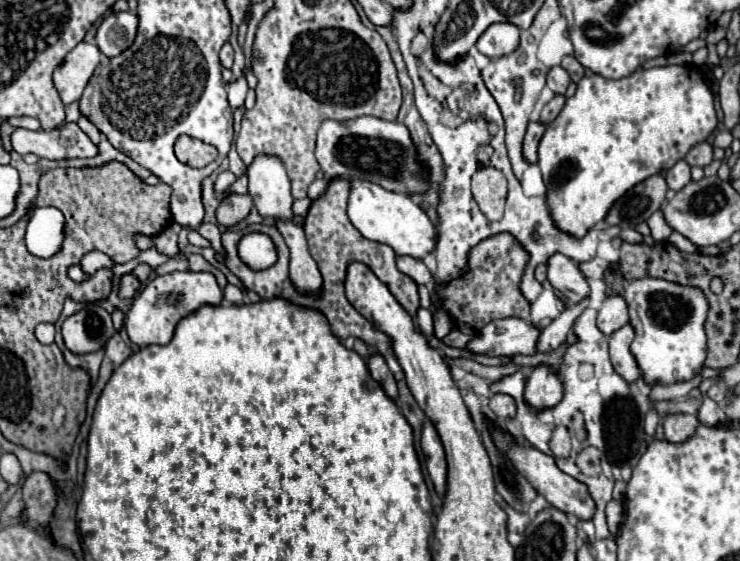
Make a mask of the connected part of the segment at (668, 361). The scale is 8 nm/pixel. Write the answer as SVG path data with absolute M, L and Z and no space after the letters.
M644 277L634 279L624 289L624 299L628 303L628 315L630 323L634 327L634 341L632 341L632 353L638 361L638 367L642 371L642 377L646 383L680 383L692 379L698 371L702 371L704 359L706 359L706 335L704 335L704 321L708 313L708 303L700 289L676 285L664 279Z

